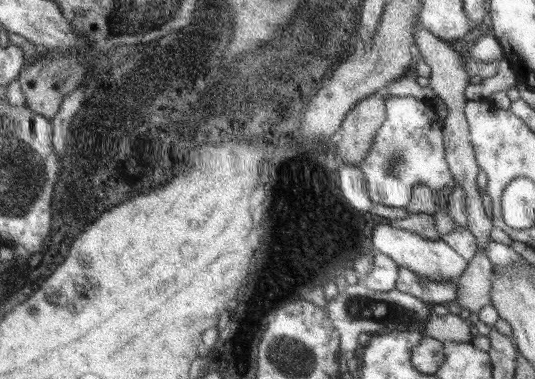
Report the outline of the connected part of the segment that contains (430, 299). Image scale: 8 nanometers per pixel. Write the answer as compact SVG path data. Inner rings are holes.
M400 266L396 288L402 293L418 297L430 305L444 304L451 306L458 297L458 278L452 280L428 280L412 270Z

